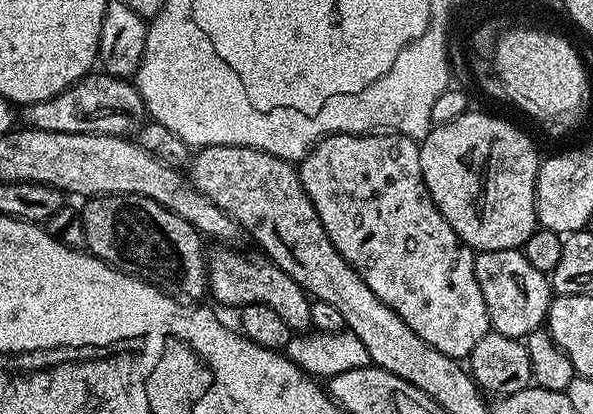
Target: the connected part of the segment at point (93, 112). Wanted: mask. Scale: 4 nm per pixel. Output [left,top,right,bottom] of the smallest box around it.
[23,70,146,137]

